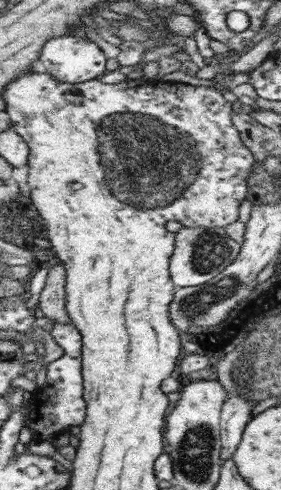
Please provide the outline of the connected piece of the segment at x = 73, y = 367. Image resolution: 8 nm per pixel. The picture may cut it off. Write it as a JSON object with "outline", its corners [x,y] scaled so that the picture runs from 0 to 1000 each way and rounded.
{"outline":[[[203,659],[185,673],[199,698],[228,712],[228,722],[171,743],[164,782],[135,790],[103,810],[103,845],[89,869],[117,882],[121,898],[189,902],[192,892],[221,882],[246,882],[263,869],[288,869],[310,847],[302,814],[302,769],[295,763],[295,686],[278,667]]]}

